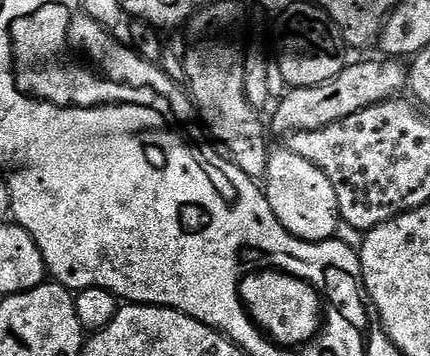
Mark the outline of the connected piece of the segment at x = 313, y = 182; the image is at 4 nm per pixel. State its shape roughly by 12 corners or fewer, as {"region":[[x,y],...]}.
{"region":[[271,150],[264,190],[292,234],[329,238],[336,189],[313,159]]}

